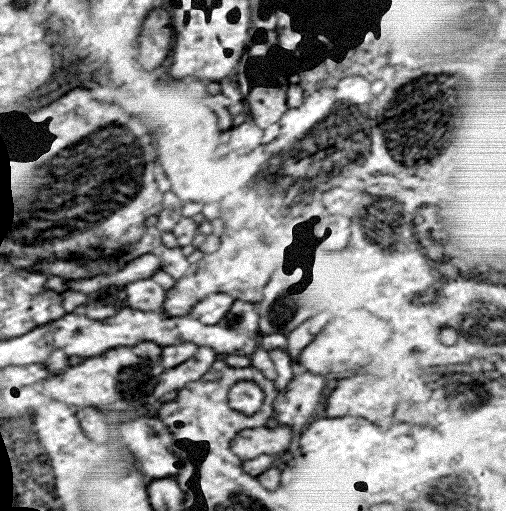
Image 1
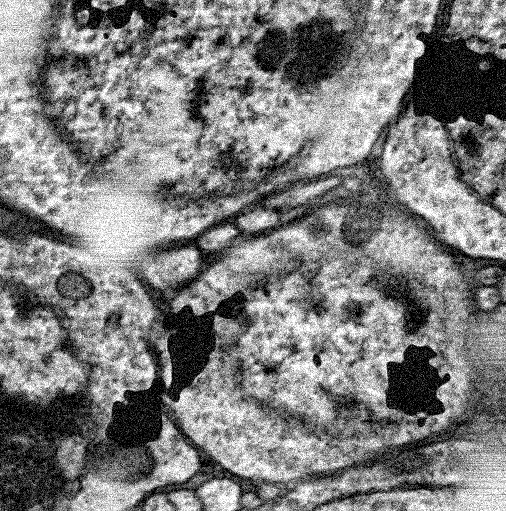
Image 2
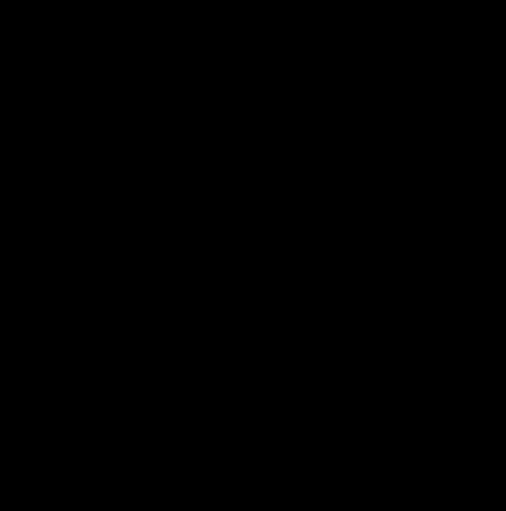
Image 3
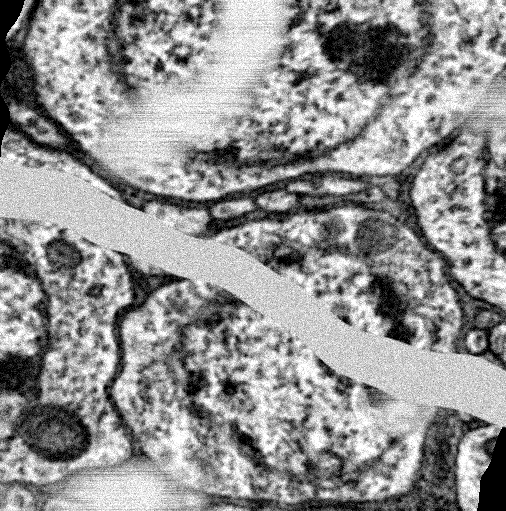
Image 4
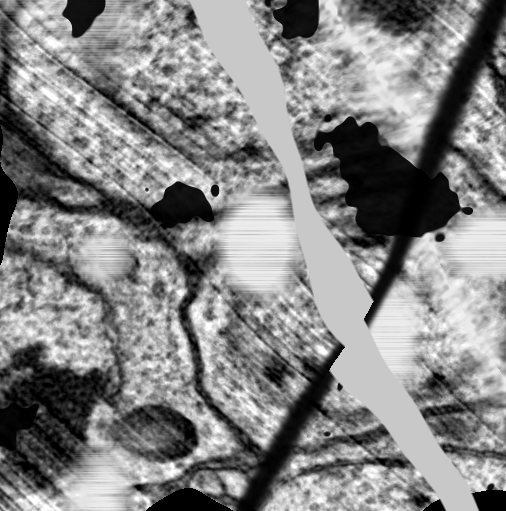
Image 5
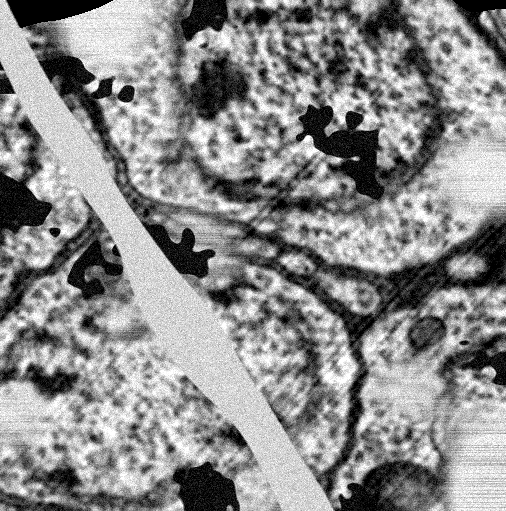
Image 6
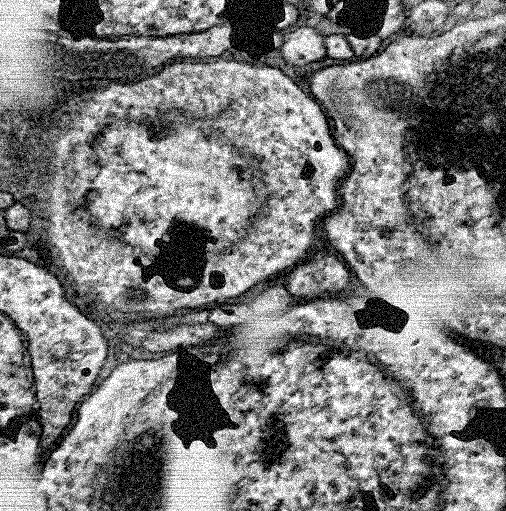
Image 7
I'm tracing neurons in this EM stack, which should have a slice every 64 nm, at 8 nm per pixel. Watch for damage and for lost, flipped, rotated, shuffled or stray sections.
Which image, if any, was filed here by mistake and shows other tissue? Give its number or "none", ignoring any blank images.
1

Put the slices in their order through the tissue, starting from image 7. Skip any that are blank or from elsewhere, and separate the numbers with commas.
7, 2, 4, 5, 6

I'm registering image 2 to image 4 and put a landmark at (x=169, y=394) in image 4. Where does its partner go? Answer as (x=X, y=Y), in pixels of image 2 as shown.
(x=217, y=395)

